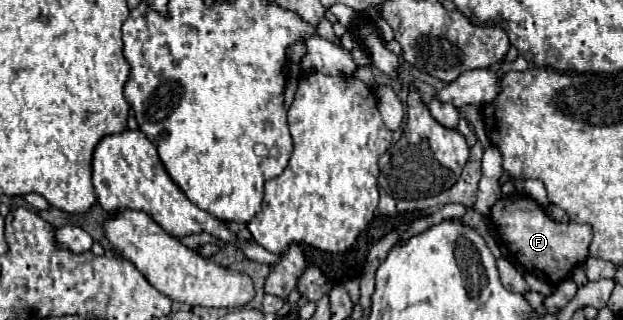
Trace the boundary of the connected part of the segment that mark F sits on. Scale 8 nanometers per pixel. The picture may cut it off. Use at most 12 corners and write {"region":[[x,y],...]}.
{"region":[[523,192],[491,210],[529,274],[559,286],[589,256],[591,226],[555,222]]}

